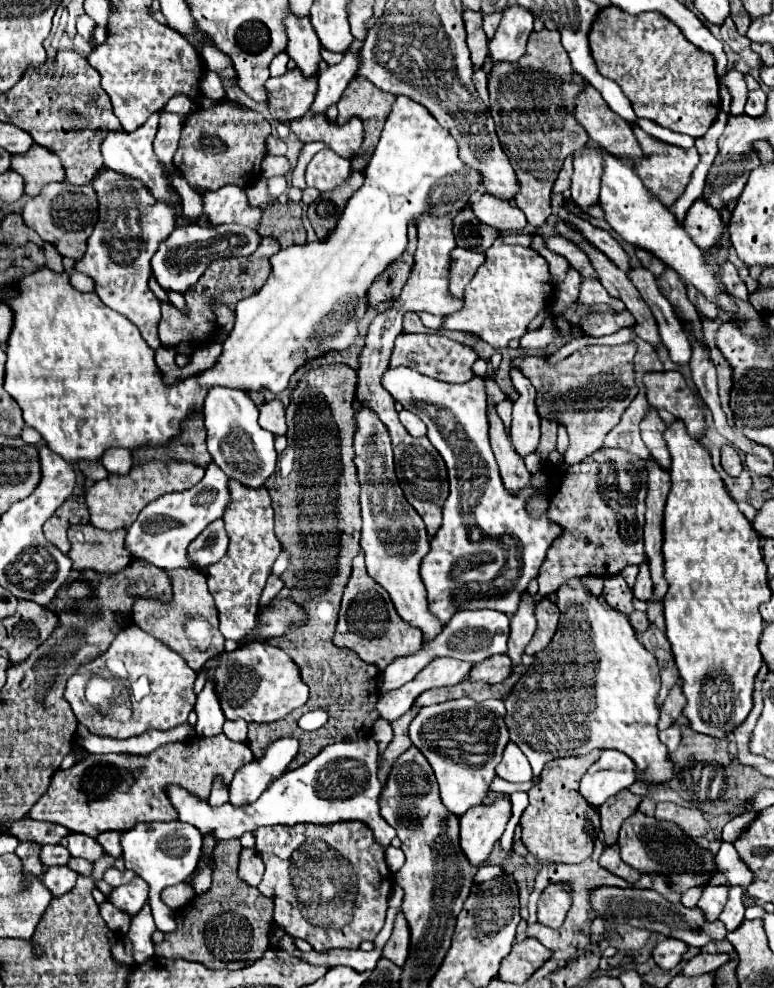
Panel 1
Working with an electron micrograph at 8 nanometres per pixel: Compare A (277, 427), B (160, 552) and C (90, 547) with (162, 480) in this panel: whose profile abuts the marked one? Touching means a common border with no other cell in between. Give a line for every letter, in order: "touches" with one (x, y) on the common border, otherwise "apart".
A: apart
B: touches (165, 494)
C: touches (107, 530)

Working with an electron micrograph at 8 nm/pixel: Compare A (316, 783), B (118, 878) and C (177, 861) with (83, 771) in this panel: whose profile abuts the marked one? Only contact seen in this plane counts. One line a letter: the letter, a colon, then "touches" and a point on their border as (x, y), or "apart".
A: touches (186, 790)
B: apart
C: touches (149, 821)

